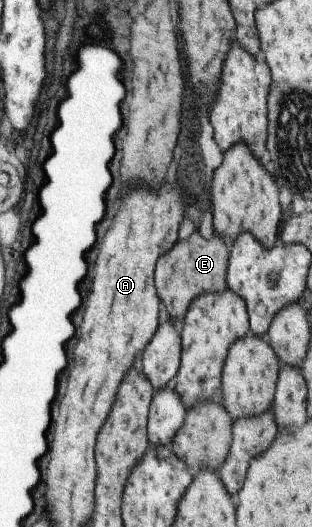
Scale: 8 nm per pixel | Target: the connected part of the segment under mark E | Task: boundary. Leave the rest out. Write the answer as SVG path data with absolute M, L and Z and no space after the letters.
M195 230L187 242L175 244L173 250L159 258L155 264L155 292L173 324L180 325L189 305L200 294L220 293L226 289L226 266L230 251L228 245L225 239L215 234L210 240L205 240L201 231Z

